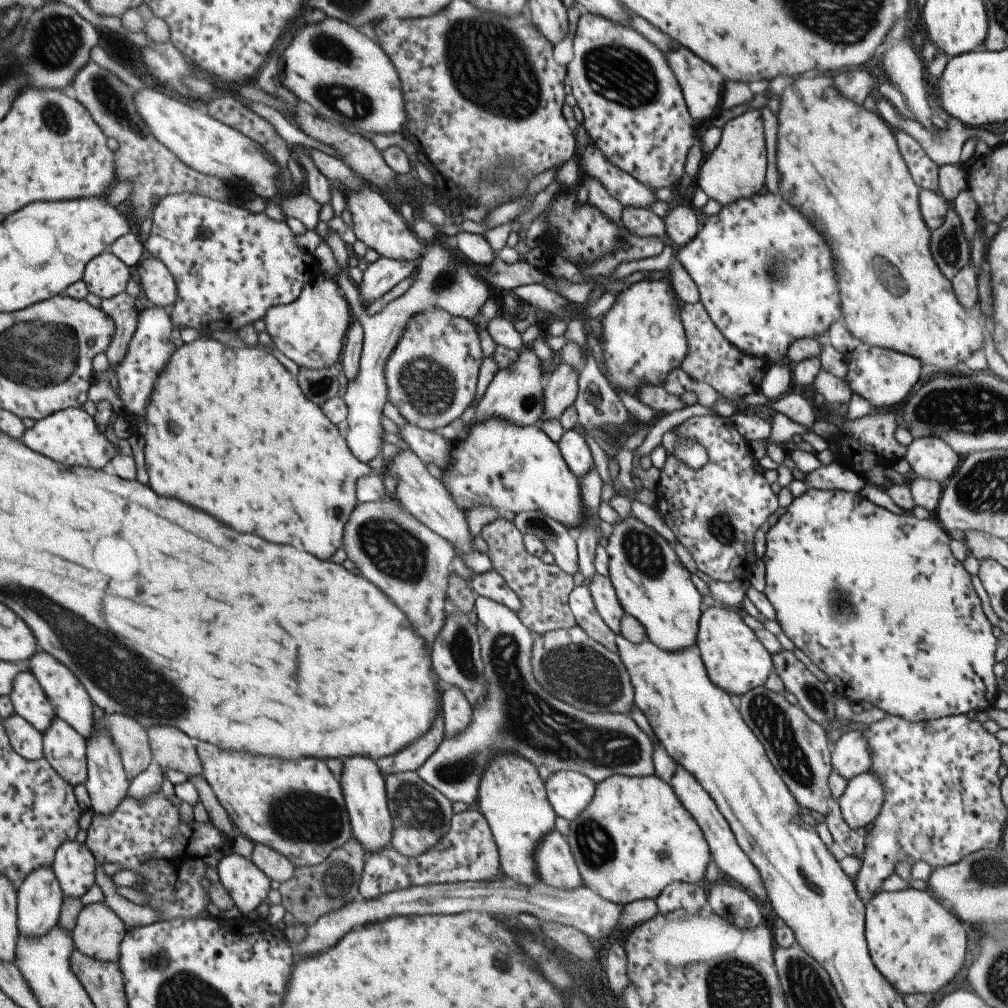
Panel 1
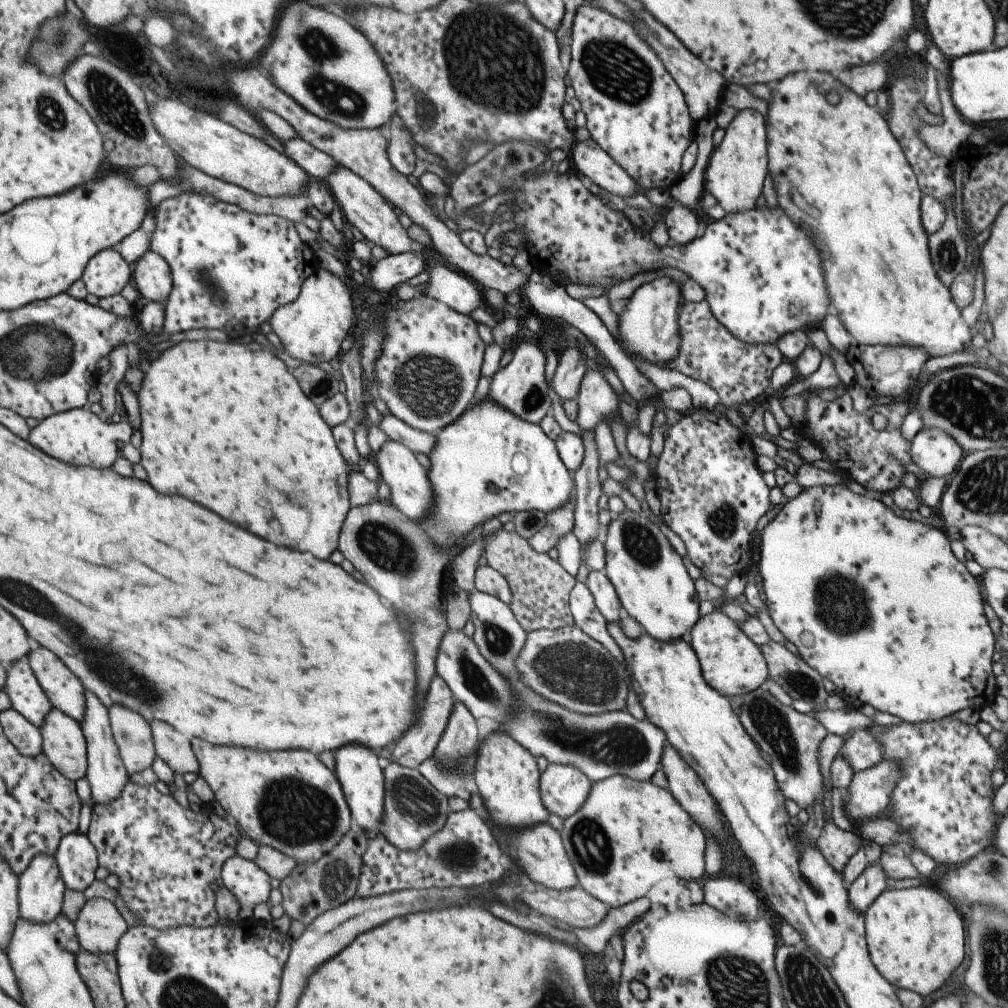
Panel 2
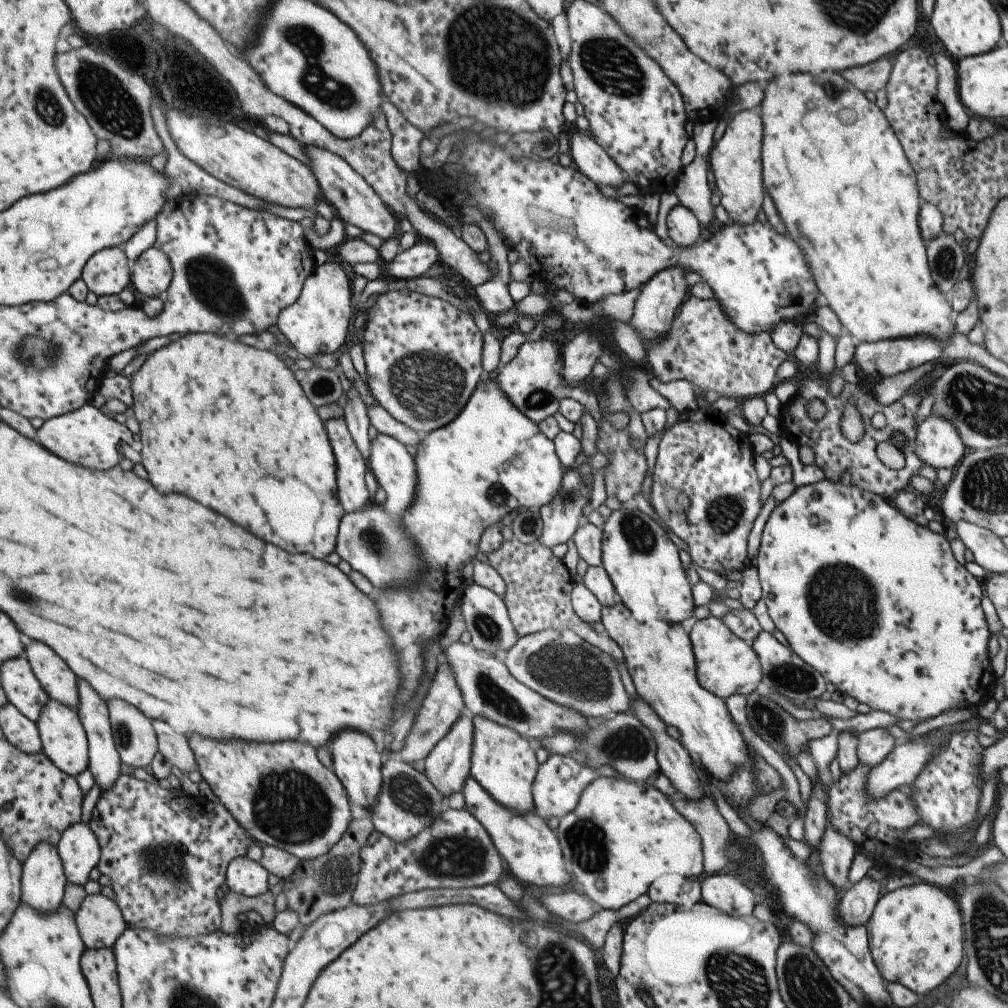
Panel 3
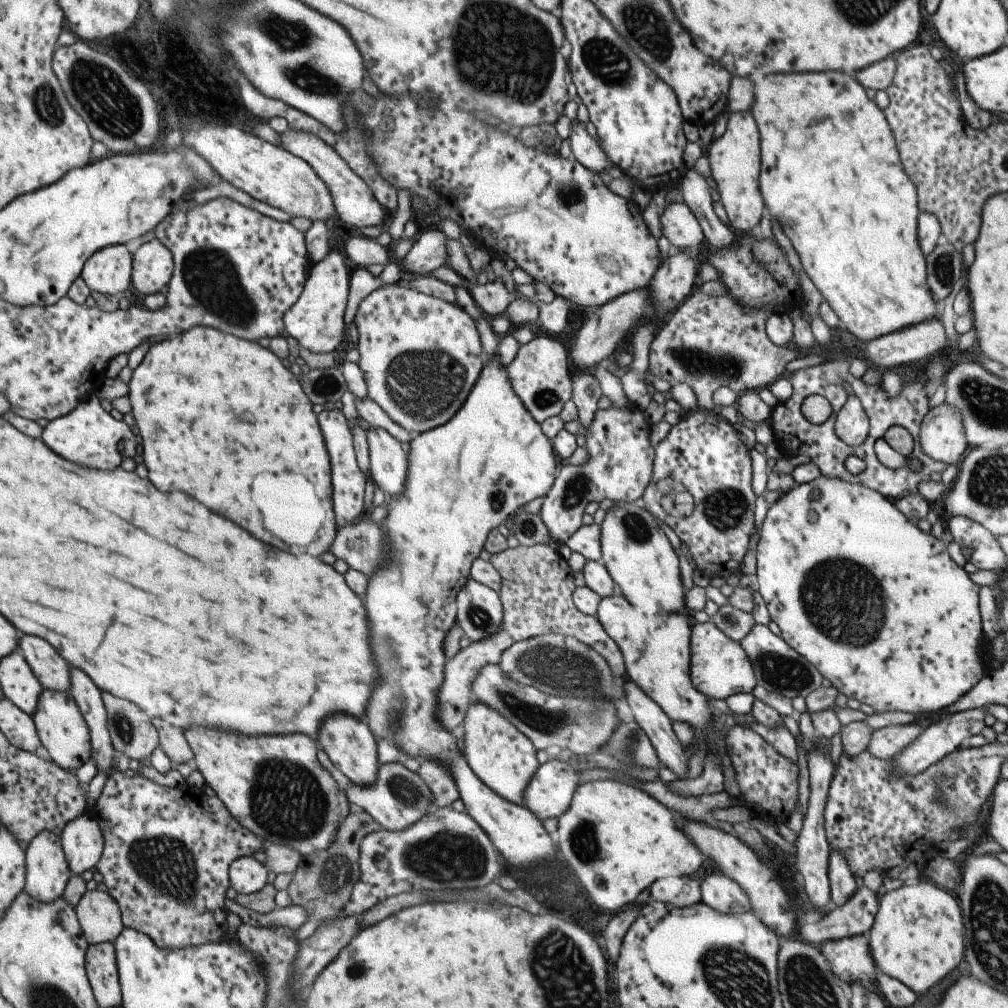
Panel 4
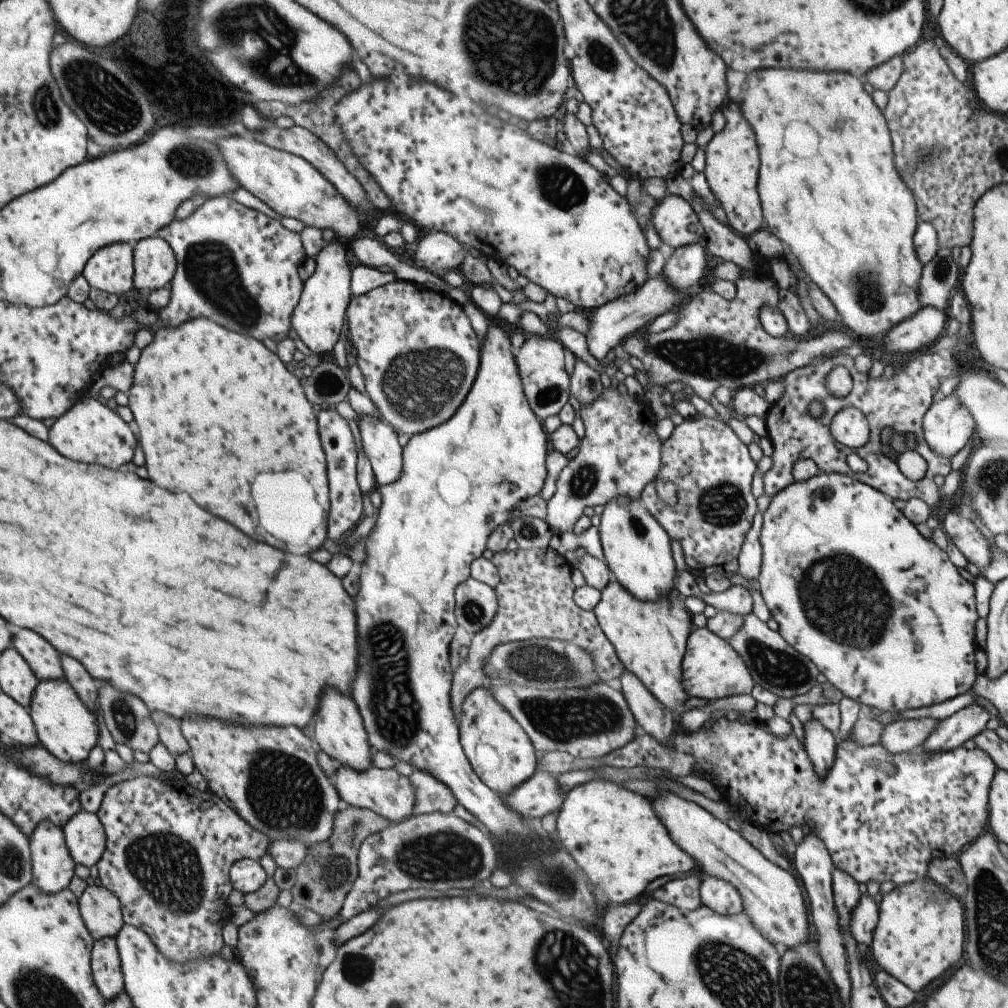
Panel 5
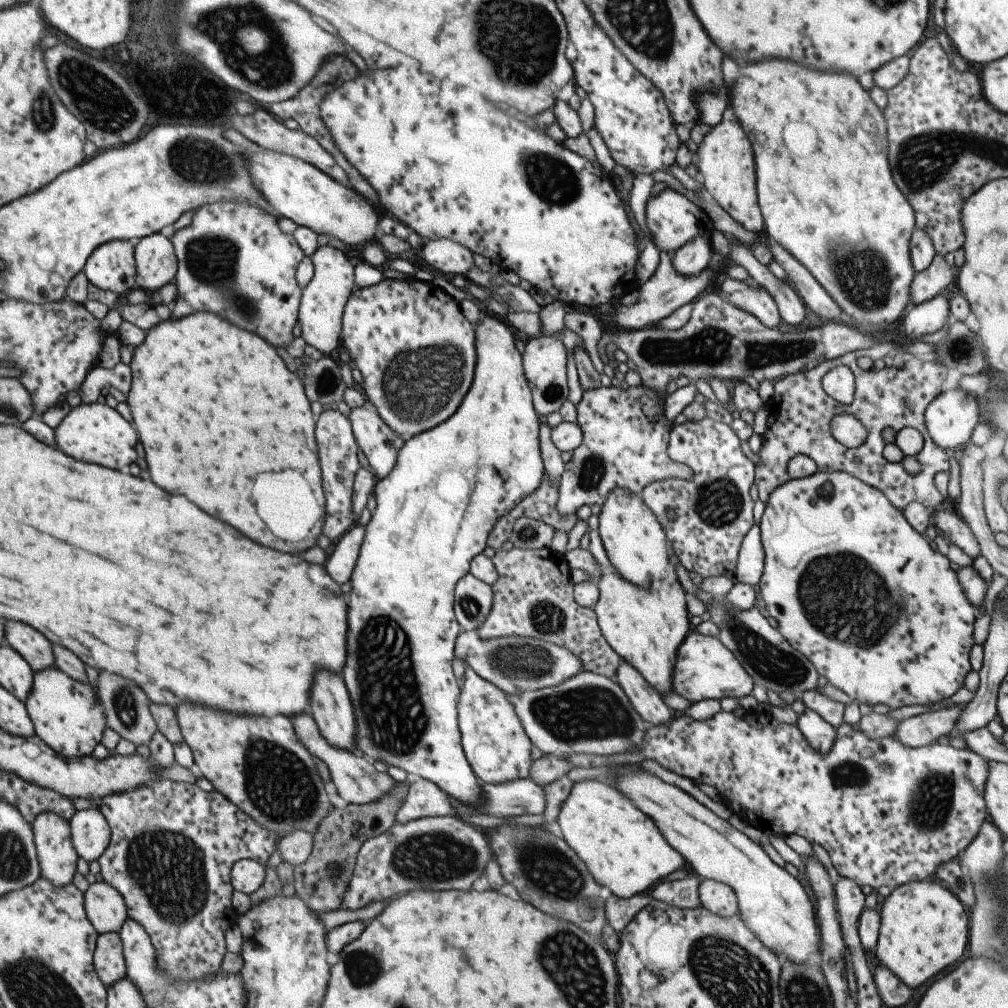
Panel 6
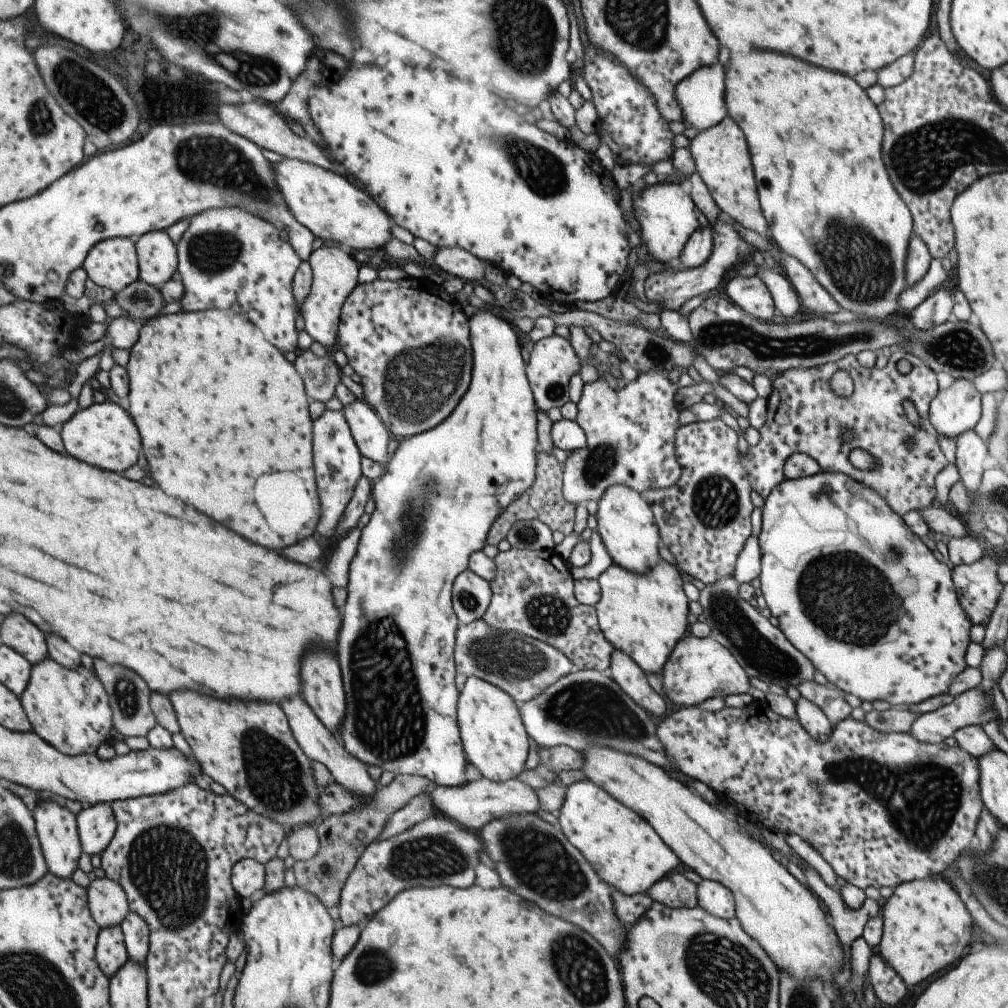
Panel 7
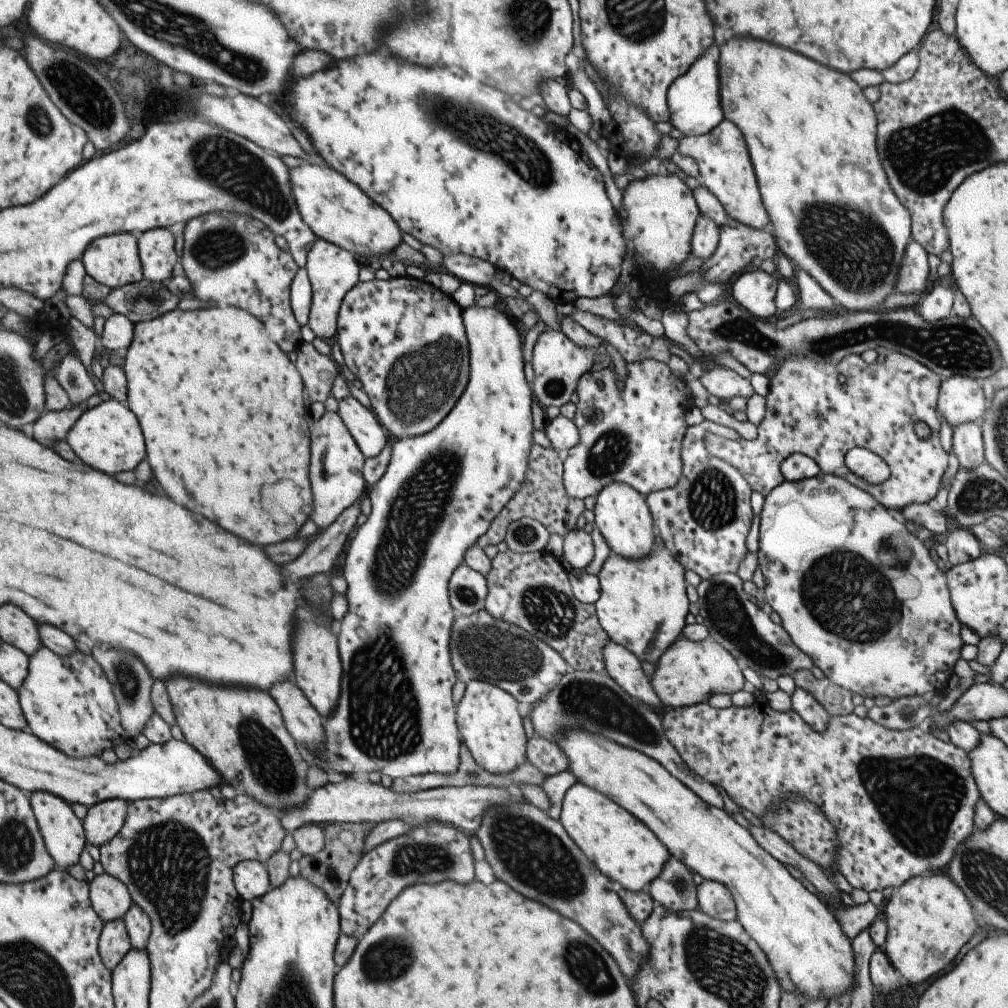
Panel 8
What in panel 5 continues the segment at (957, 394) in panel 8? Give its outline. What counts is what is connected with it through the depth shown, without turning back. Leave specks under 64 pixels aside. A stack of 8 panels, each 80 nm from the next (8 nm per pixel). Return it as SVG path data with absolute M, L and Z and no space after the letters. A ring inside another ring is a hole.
M950 394L929 405L923 414L922 433L934 453L949 459L973 438L974 420L969 409Z

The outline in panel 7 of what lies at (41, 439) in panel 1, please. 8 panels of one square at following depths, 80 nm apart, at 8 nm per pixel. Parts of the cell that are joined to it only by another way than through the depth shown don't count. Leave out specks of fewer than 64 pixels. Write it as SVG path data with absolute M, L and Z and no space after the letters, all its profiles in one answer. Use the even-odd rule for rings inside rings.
M107 400L79 409L60 426L59 432L63 448L69 456L109 472L123 472L133 466L139 458L139 450L142 450L137 427L128 412Z

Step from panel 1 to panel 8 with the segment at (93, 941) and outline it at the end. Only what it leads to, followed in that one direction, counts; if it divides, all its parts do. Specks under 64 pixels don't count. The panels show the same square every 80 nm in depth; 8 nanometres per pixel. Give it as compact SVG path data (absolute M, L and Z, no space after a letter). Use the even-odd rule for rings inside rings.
M105 873L95 875L88 882L88 897L92 909L103 923L123 916L132 904L125 885Z

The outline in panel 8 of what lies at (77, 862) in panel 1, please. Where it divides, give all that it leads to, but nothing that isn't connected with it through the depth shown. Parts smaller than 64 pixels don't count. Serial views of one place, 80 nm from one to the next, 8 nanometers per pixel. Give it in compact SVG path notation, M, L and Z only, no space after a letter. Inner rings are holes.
M119 797L104 800L87 809L82 822L86 844L101 846L111 840L121 828L129 801Z

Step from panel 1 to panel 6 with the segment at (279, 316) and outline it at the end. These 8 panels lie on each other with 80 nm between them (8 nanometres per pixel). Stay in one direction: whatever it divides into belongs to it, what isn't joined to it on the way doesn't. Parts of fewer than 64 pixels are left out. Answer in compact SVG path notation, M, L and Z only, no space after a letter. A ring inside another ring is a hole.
M328 245L317 247L310 259L313 274L307 286L300 290L296 322L306 344L315 347L323 355L334 356L340 346L343 307L354 289L354 266L343 252Z

